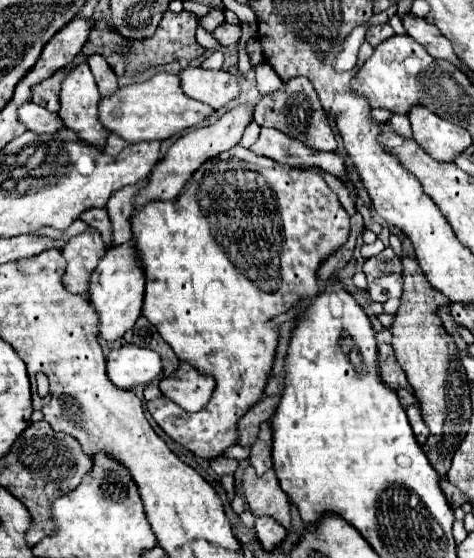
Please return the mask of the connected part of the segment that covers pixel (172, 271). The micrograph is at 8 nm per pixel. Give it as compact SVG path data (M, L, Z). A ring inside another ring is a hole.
M236 146L228 152L222 152L216 158L210 158L206 164L202 164L192 178L188 180L188 186L182 190L180 196L176 196L174 200L152 200L144 206L140 206L134 216L130 218L130 226L132 226L132 236L136 240L136 256L140 258L140 264L144 268L144 278L146 278L146 294L144 294L144 308L142 308L142 316L156 326L156 330L160 332L160 336L164 338L166 344L170 344L170 348L174 350L174 354L178 356L178 360L184 360L188 364L192 364L194 368L198 368L204 374L210 374L216 378L216 390L208 402L208 406L200 412L186 412L177 404L174 404L168 398L158 398L148 402L148 412L154 416L156 424L178 444L182 444L184 448L188 448L192 454L200 456L200 458L216 458L220 456L228 446L234 446L238 442L236 438L236 422L238 418L254 404L258 402L258 398L262 396L262 390L266 386L268 380L268 372L272 368L272 360L274 360L274 352L276 352L276 342L278 342L278 326L270 324L270 318L288 312L300 298L306 296L314 296L320 288L316 282L316 270L318 264L332 254L336 248L340 248L350 232L350 218L346 214L346 210L342 208L342 204L338 202L338 196L328 188L328 184L310 170L300 170L300 168L290 168L284 164L278 164L266 156L258 156L248 148Z

